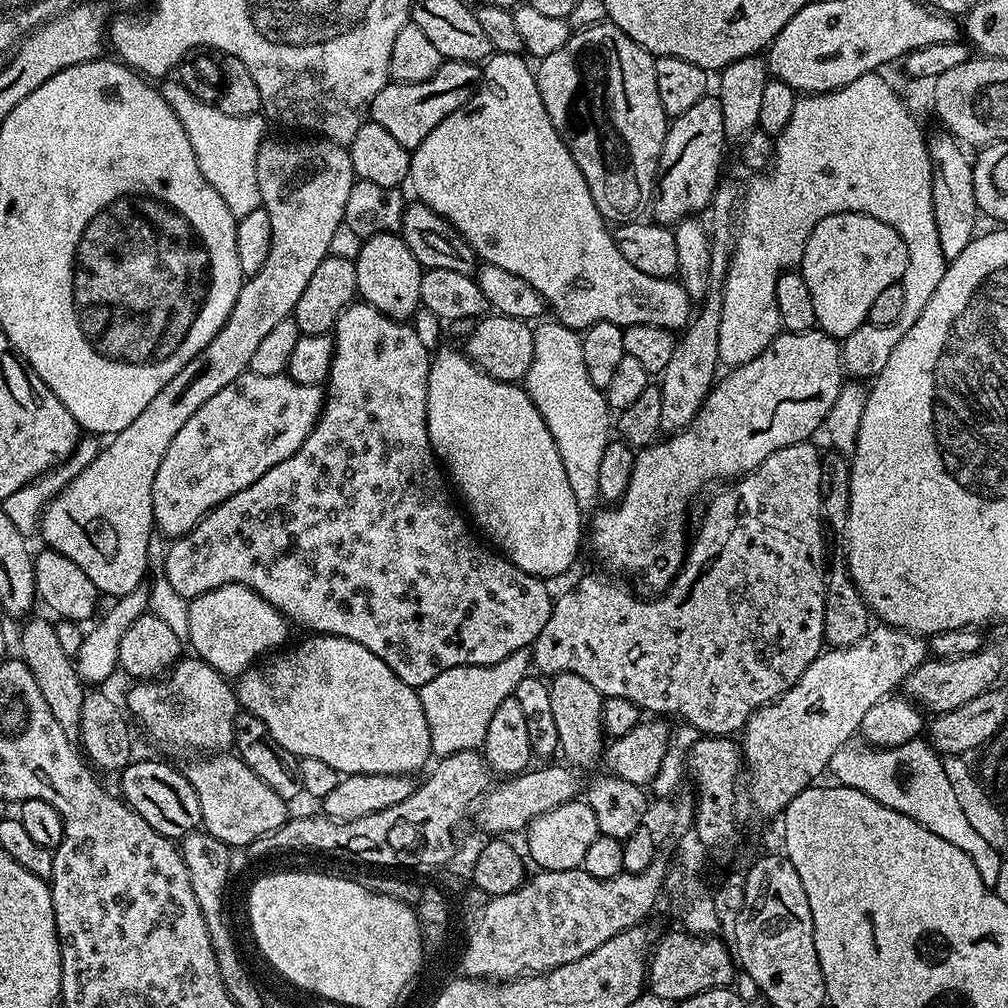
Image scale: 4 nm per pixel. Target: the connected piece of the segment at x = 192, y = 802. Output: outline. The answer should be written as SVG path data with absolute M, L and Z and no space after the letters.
M139 760L128 764L119 773L118 792L124 803L163 836L183 838L189 832L197 831L201 827L198 794L194 794L194 786L190 786L183 771L160 760Z

